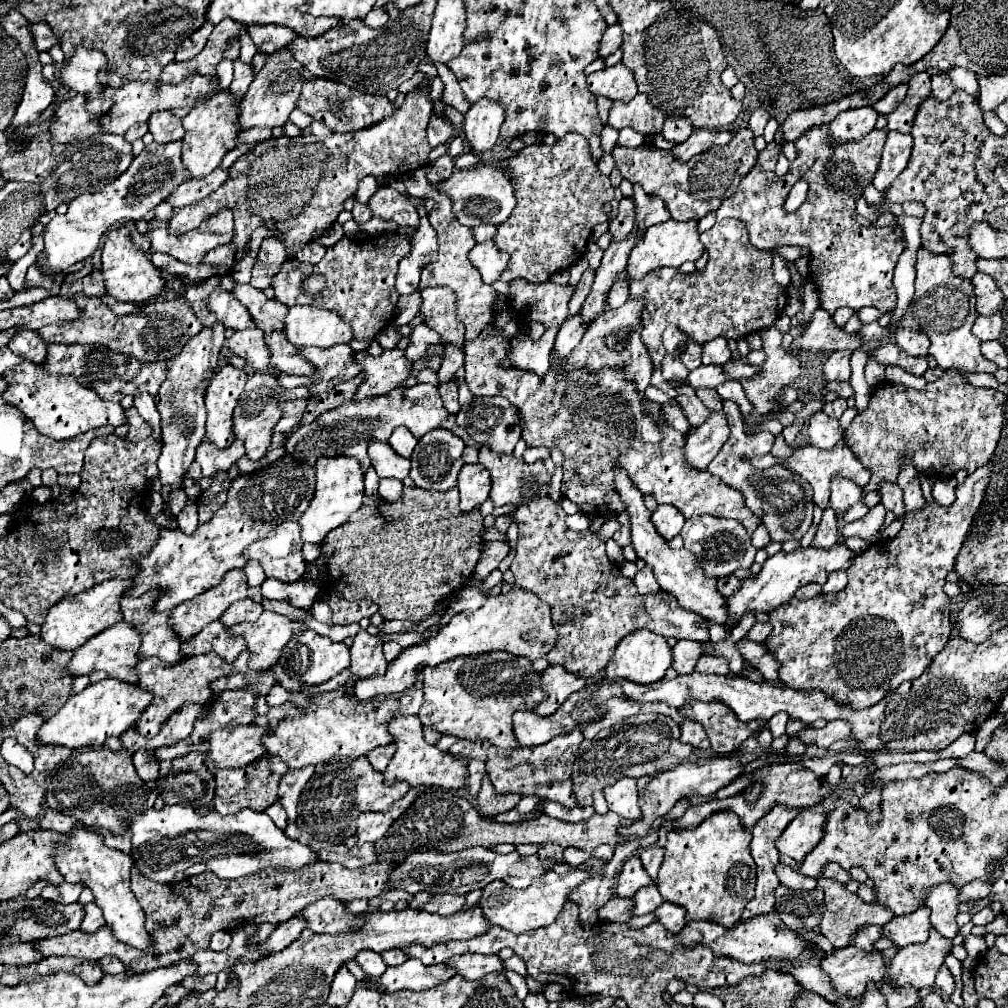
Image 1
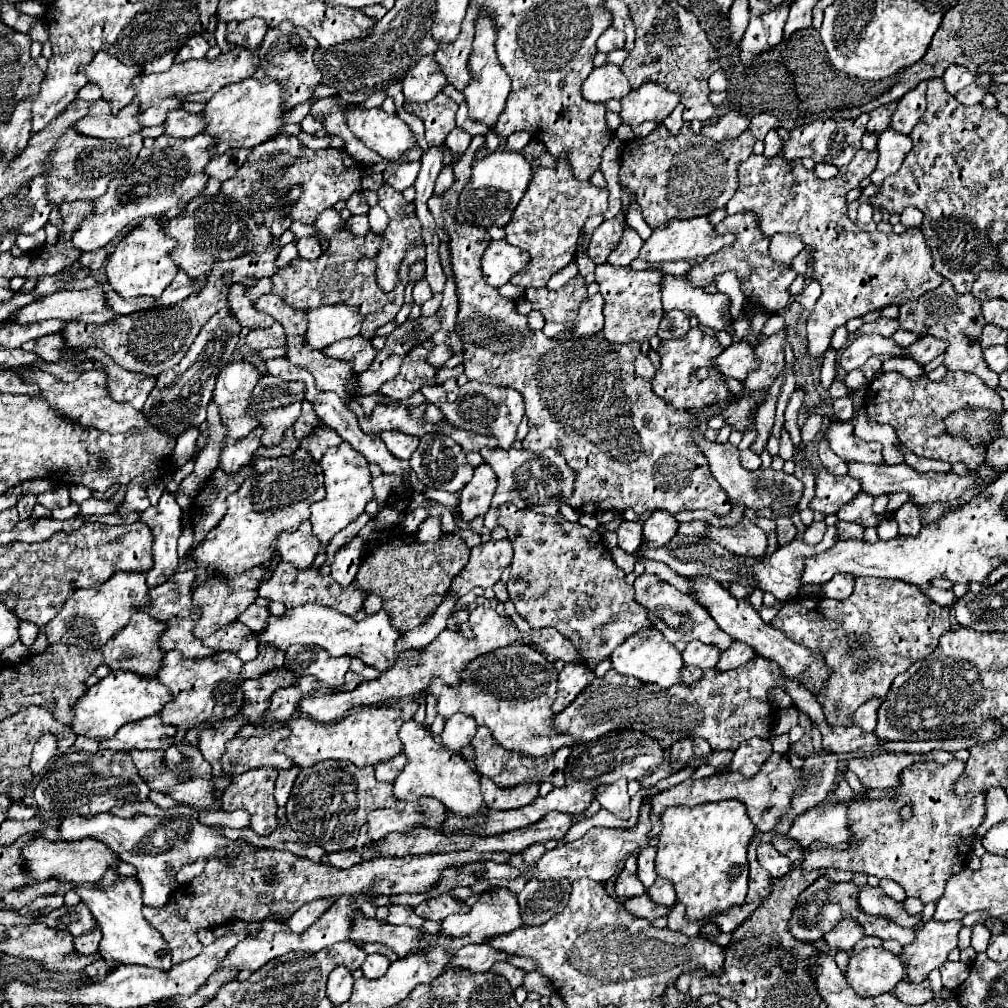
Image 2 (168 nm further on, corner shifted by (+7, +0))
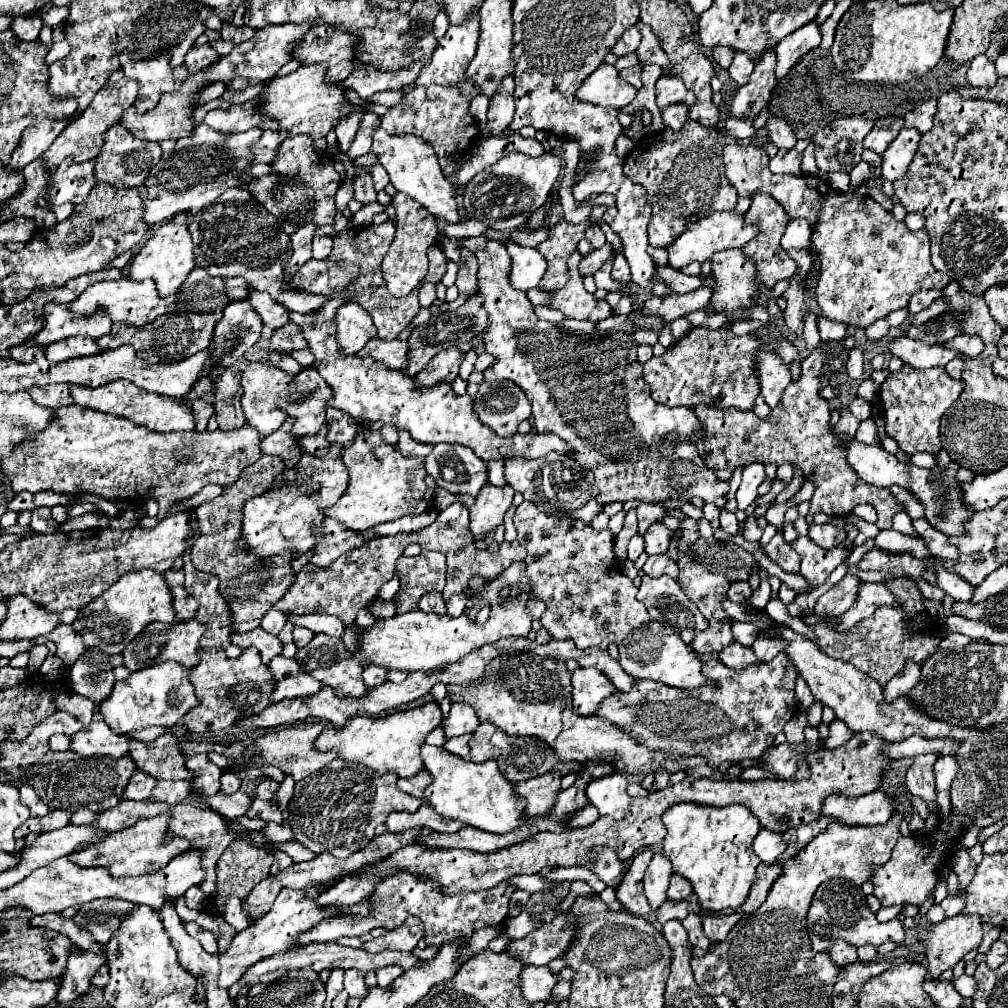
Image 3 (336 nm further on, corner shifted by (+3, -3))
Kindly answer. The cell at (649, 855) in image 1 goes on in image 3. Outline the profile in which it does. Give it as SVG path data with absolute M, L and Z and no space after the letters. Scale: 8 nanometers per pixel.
M655 854L651 864L647 866L645 878L643 878L643 892L649 900L649 906L653 912L661 908L661 904L667 900L667 888L669 888L669 878L671 878L671 862L663 858L663 854Z

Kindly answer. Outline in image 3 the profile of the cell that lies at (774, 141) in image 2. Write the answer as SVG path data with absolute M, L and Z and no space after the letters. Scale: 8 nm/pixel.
M795 148L791 150L779 150L777 156L771 158L771 164L769 168L775 172L775 174L793 174L793 176L803 176L803 170L801 170L801 152L797 152Z

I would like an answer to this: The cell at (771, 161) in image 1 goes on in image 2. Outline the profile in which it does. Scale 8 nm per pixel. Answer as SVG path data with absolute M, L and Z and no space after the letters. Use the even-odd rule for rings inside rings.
M861 113L857 119L853 121L841 121L837 123L839 133L835 135L835 121L831 119L817 119L809 125L797 127L789 133L789 139L783 141L783 151L779 153L779 157L787 159L787 161L795 161L795 159L803 159L803 157L811 157L815 163L831 163L835 167L843 167L847 165L853 155L861 149L861 137L865 135L865 127L869 121L869 113ZM837 137L837 139L835 139ZM841 137L841 139L839 139Z

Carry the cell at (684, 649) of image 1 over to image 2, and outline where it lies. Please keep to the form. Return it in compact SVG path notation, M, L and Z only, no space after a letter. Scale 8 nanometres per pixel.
M691 641L687 643L685 651L681 653L683 657L683 665L685 667L699 667L699 669L713 669L717 659L719 659L721 651L717 647L711 647L711 645L705 645L705 643L699 643L699 641Z

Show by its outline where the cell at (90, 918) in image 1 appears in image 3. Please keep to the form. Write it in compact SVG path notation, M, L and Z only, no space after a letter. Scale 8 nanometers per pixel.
M83 952L83 954L71 954L67 962L67 972L61 984L61 990L57 994L57 1002L69 1004L81 996L85 996L91 988L91 978L95 976L97 968L105 962L103 954Z

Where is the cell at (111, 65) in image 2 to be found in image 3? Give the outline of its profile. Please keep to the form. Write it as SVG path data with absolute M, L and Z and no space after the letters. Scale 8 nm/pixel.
M121 54L119 58L121 58L125 76L135 78L141 84L139 98L135 100L137 112L149 112L157 108L159 96L165 92L179 90L189 76L189 70L185 64L177 68L171 66L169 54L157 56L153 60L133 60L133 58L127 58L125 54Z

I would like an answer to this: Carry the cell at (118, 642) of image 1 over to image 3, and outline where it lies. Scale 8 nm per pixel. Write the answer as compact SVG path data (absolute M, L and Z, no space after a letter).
M197 620L191 622L173 622L171 626L163 626L159 622L153 622L151 626L147 626L147 630L143 630L143 634L139 634L139 638L135 638L131 644L127 644L127 648L123 650L123 664L135 672L135 670L143 670L147 666L165 662L165 660L175 660L187 668L193 668L199 664L199 640L205 632L205 626Z

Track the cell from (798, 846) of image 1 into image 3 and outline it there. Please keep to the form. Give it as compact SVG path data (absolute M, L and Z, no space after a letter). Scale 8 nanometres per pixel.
M881 790L871 794L849 798L849 796L831 796L823 804L823 816L833 816L835 820L851 826L877 826L885 824L897 810L897 802L891 800Z

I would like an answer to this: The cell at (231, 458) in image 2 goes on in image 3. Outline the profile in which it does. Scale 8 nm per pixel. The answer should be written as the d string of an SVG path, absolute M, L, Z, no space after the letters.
M289 418L281 430L273 432L271 436L265 436L261 442L263 454L279 456L287 468L293 468L303 454L303 450L299 446L299 438L291 434L291 428L293 428L293 422Z

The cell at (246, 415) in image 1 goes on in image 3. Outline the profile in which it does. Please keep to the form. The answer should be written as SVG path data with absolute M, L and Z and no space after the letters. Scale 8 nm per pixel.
M305 368L287 388L289 394L279 400L279 406L283 406L287 414L295 418L293 434L299 438L317 434L323 424L327 424L325 408L333 396L331 386L319 376L315 368Z

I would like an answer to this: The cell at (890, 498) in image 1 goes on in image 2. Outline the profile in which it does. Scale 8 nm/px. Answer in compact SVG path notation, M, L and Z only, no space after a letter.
M915 503L901 505L897 511L893 511L893 519L897 521L901 535L917 535L921 531L919 509L915 507Z

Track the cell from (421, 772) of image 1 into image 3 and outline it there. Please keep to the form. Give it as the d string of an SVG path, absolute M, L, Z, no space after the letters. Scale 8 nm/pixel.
M429 744L423 746L421 758L425 762L425 770L433 776L433 784L427 786L425 802L435 806L439 814L445 814L447 818L457 818L461 822L467 822L469 826L491 834L513 832L527 818L527 804L515 794L513 784L499 772L495 760L475 764L447 752L445 748Z

